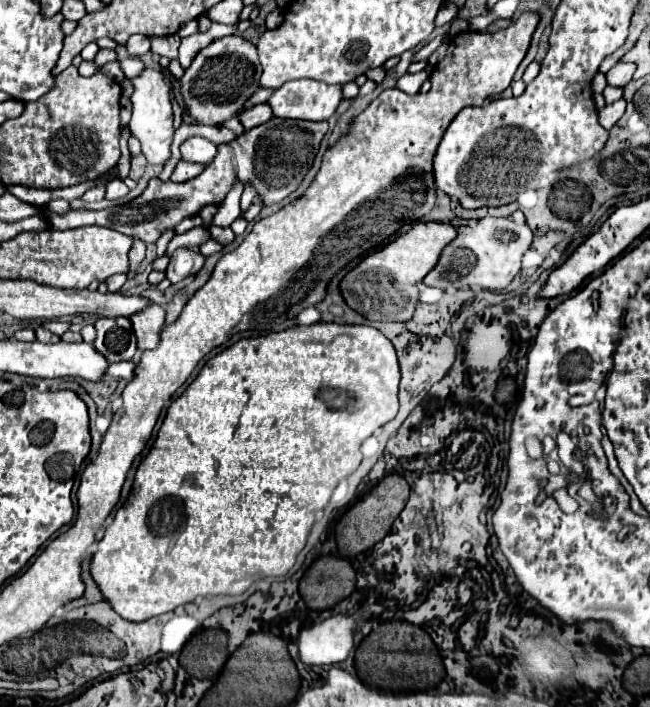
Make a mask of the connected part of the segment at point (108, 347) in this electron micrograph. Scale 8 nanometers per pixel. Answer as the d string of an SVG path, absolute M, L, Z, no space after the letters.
M99 317L95 347L107 355L107 361L133 361L137 351L137 339L133 325L127 317Z

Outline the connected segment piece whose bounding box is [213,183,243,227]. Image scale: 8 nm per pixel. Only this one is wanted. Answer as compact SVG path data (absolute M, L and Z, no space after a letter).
M235 183L235 187L231 189L231 193L223 201L223 205L217 209L217 213L213 217L213 225L229 227L237 217L241 217L241 209L239 209L241 193L243 193L243 185L241 183Z

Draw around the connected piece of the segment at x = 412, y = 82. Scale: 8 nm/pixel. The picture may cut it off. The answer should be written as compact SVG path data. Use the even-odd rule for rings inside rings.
M419 71L419 73L415 73L415 75L405 73L403 77L399 77L397 87L399 87L401 91L405 91L405 93L413 95L413 93L417 93L417 91L419 91L419 87L421 87L421 83L423 83L425 79L427 79L427 73L425 73L425 71Z

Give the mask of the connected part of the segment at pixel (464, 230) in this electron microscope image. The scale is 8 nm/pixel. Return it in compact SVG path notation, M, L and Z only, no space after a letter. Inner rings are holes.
M485 217L477 225L465 225L457 231L459 235L451 245L447 245L435 271L431 271L427 279L423 279L423 283L441 289L449 289L455 283L481 285L485 289L505 289L519 273L521 259L529 251L535 237L535 231L527 223L517 225L511 219L495 217Z

